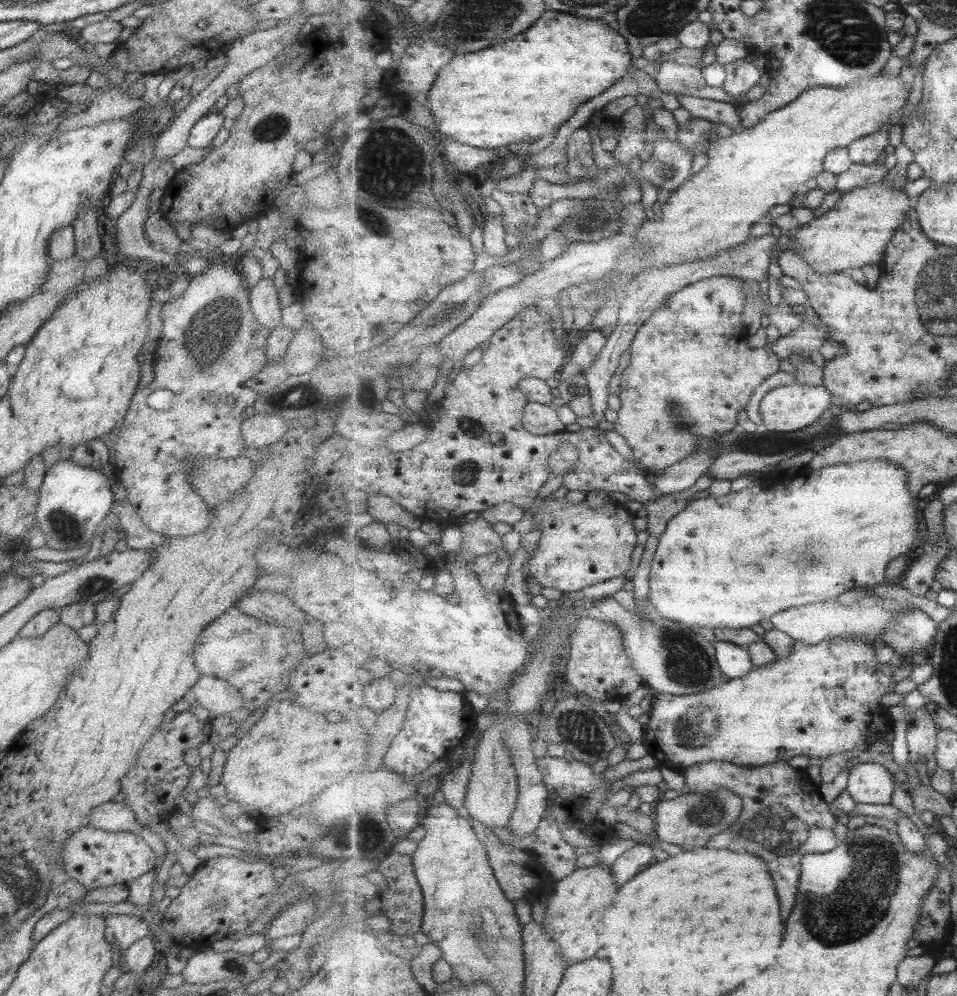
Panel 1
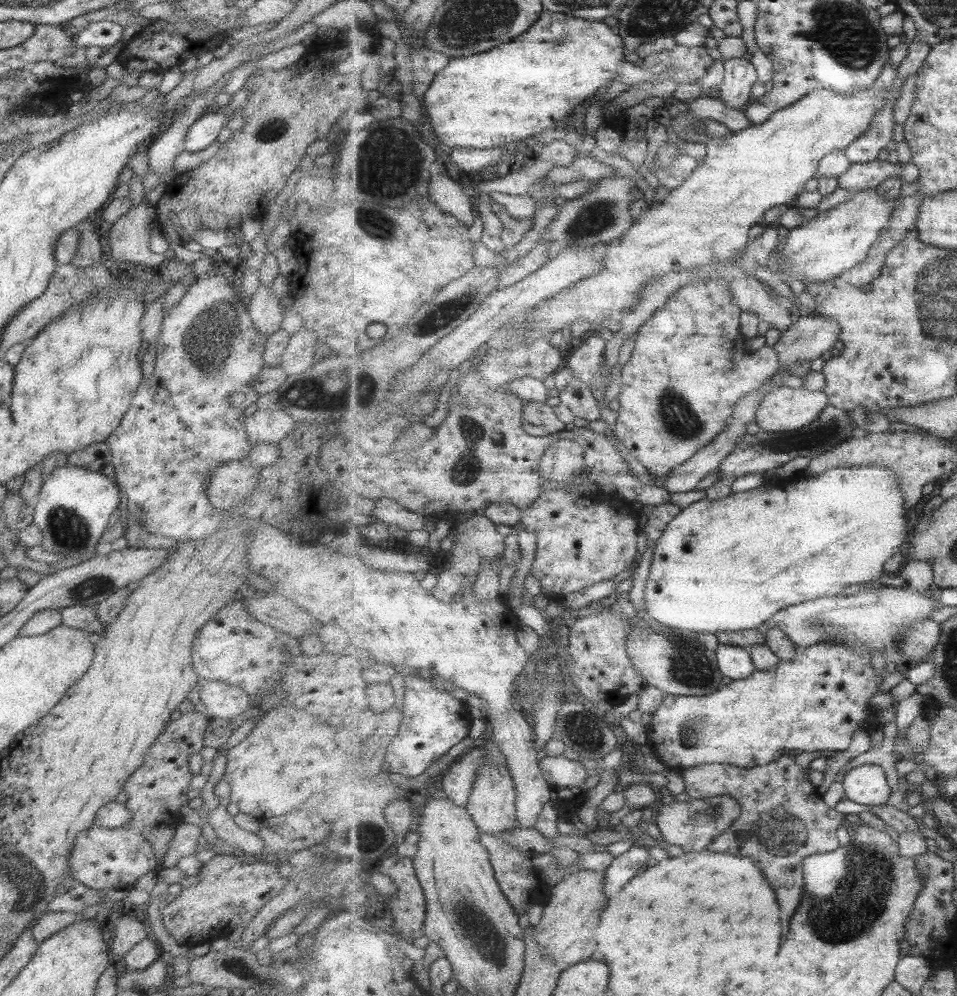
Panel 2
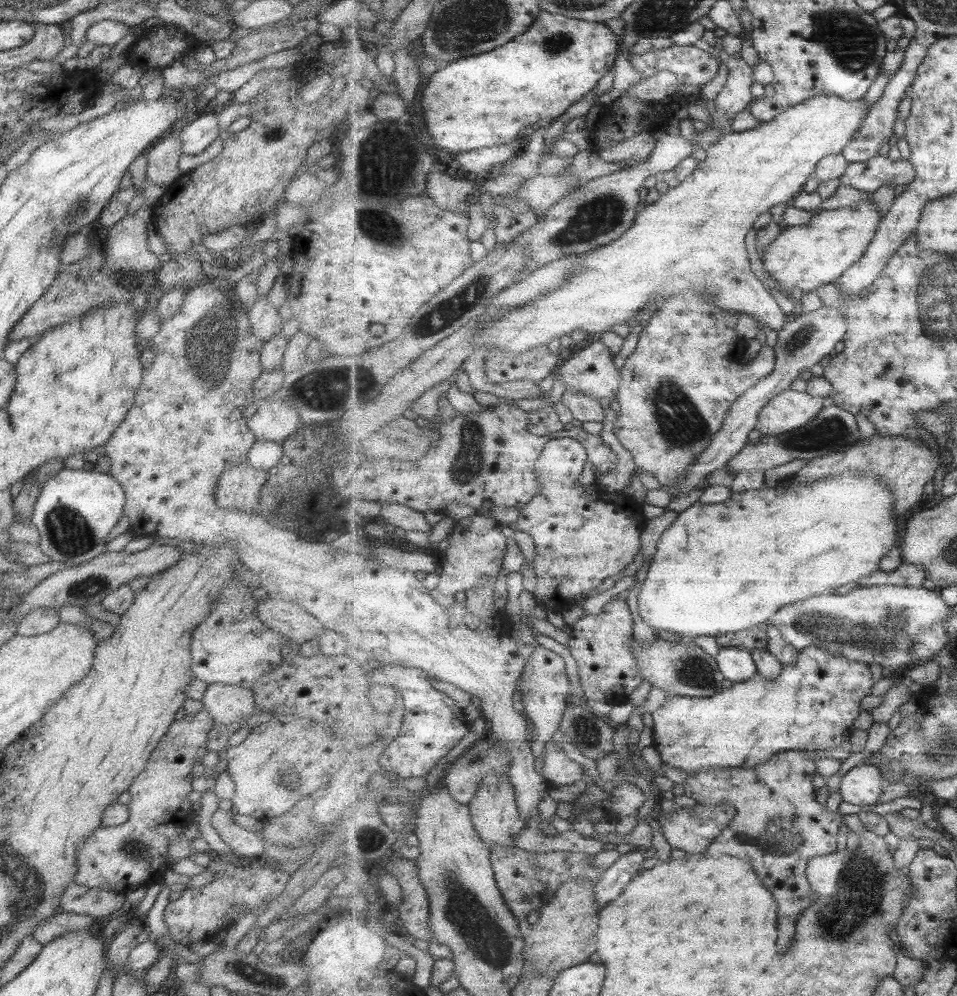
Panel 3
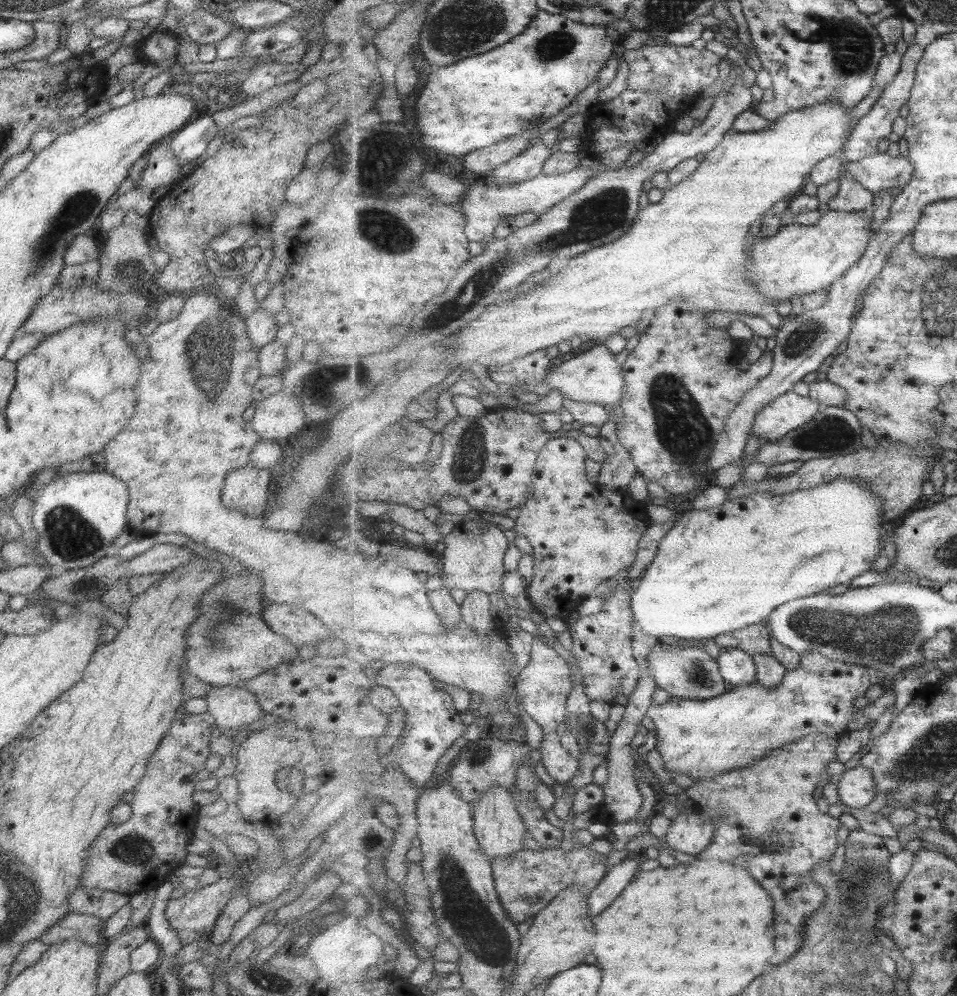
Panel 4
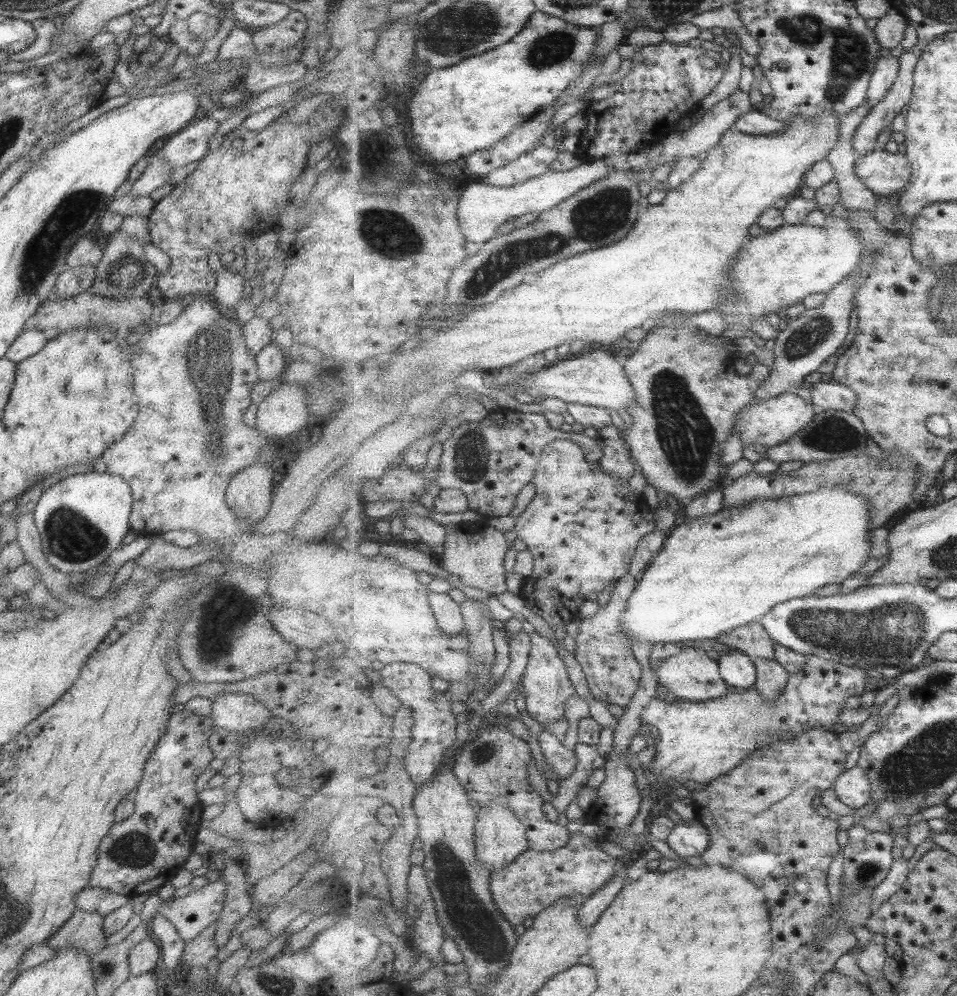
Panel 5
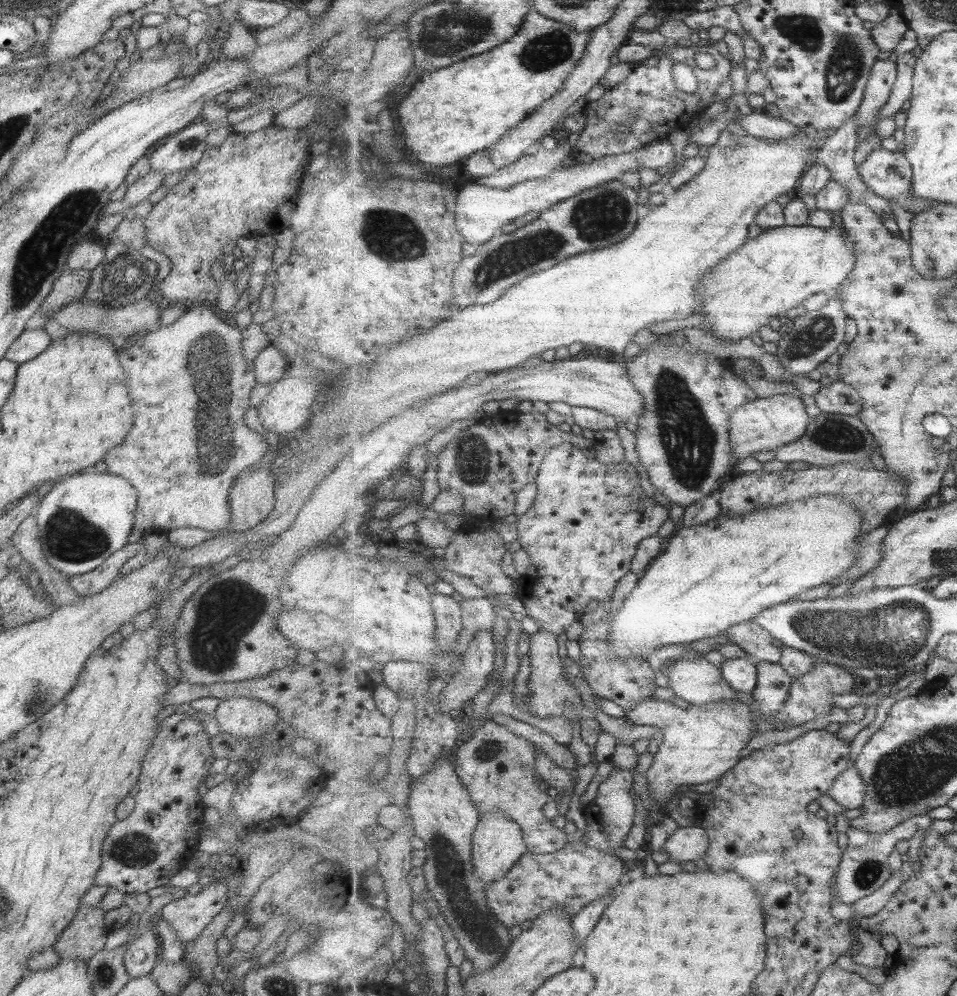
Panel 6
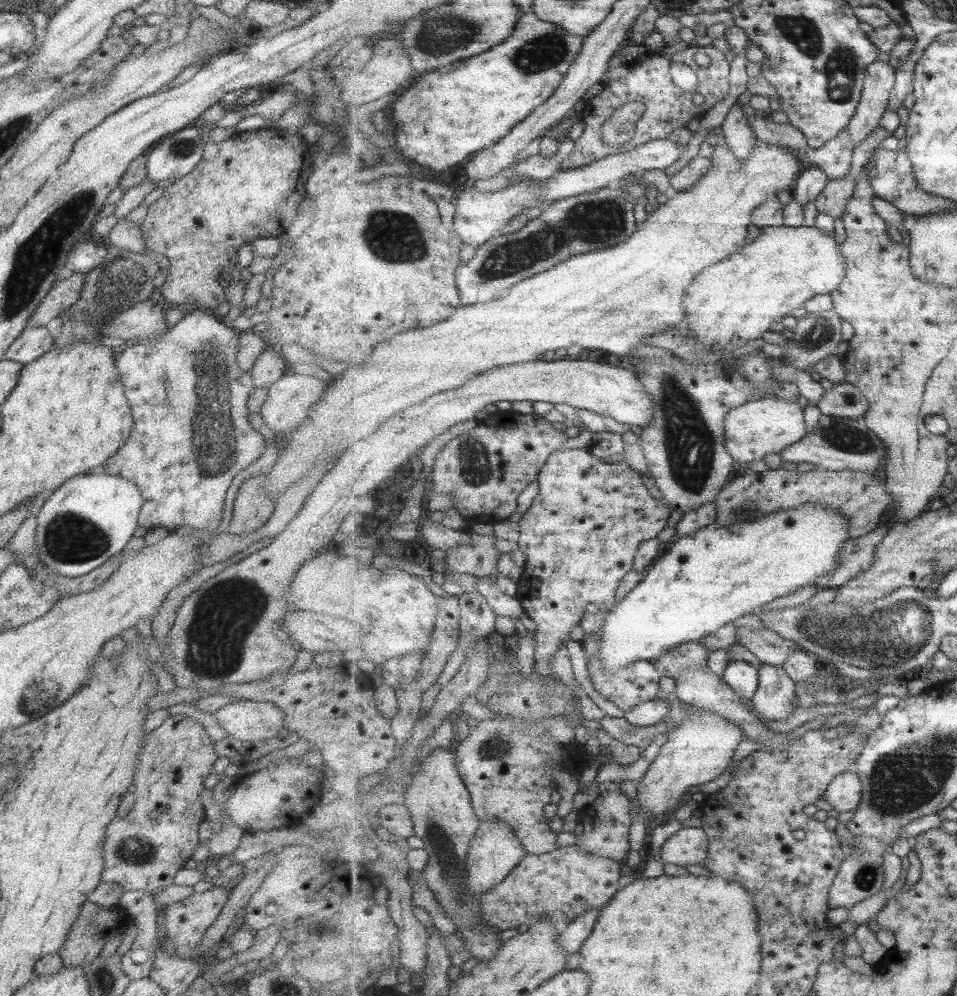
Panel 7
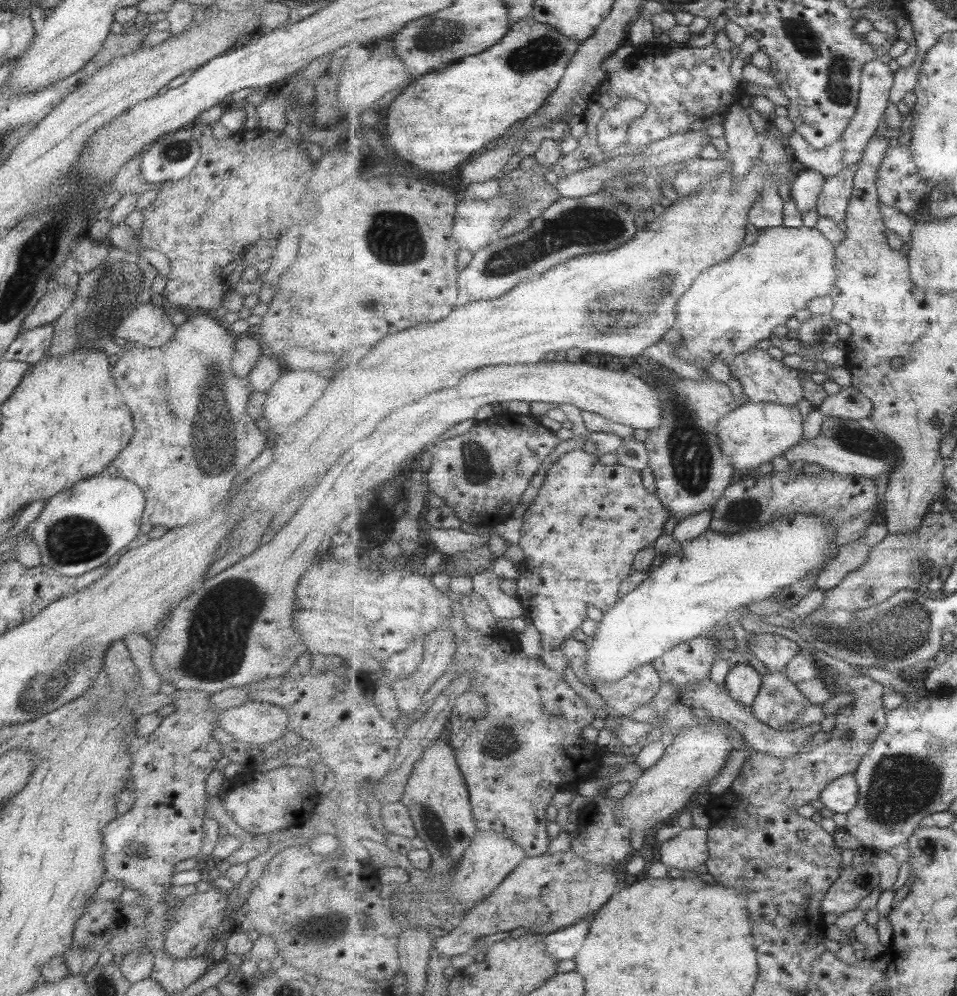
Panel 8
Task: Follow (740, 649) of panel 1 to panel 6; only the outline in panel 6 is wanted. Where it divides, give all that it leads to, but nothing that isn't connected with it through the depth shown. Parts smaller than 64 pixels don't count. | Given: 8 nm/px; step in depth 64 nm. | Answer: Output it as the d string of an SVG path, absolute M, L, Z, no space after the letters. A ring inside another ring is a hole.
M733 658L724 661L723 674L738 691L752 694L759 683L759 668L753 659Z

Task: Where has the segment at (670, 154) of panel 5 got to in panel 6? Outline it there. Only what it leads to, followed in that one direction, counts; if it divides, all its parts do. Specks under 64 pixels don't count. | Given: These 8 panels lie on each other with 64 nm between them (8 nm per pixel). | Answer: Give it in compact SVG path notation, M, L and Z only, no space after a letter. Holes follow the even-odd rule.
M738 94L727 99L728 110L722 114L719 120L711 122L708 119L696 120L692 126L689 144L699 149L712 149L720 141L722 133L738 119L738 117L750 116L757 112L752 107L749 94Z

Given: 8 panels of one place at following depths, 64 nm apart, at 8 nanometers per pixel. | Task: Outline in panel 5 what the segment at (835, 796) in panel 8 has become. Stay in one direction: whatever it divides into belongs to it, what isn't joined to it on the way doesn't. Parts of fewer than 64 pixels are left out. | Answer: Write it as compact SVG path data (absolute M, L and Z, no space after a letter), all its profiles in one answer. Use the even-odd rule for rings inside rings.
M859 764L839 776L834 790L838 798L851 808L864 808L873 802L873 782L869 772Z

